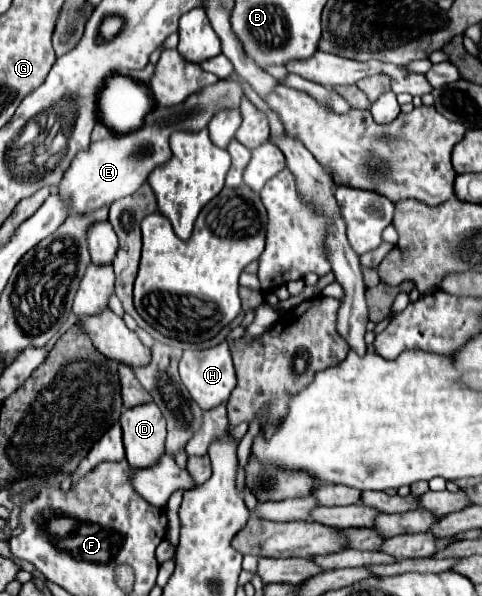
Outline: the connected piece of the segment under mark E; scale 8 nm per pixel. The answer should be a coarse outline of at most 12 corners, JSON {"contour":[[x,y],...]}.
{"contour":[[217,80],[145,124],[79,152],[57,192],[71,214],[133,194],[171,158],[173,132],[199,132],[239,108]]}

